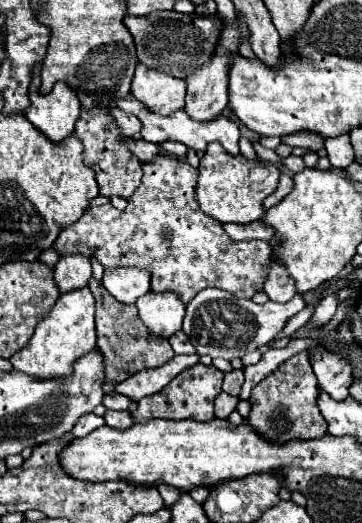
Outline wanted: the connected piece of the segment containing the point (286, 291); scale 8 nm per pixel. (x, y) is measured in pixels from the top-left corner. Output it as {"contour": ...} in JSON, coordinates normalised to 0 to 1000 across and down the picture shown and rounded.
{"contour":[[[757,486],[746,489],[746,520],[729,532],[729,558],[740,562],[746,574],[757,577],[796,577],[818,554],[812,554],[812,532],[801,532],[790,524],[790,516],[779,516],[779,509],[768,509],[768,501],[757,501]]]}

